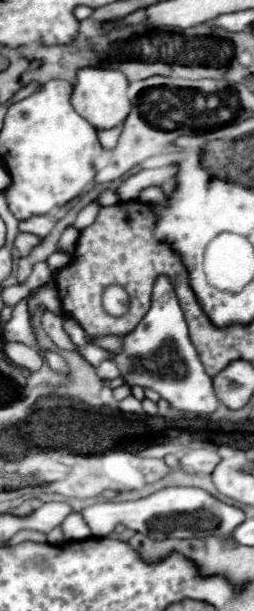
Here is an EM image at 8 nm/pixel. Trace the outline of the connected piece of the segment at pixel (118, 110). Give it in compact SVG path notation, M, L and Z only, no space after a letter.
M92 67L80 69L72 93L72 105L92 127L112 129L122 125L128 113L132 111L132 103L126 91L128 91L128 79L116 69L92 69Z

